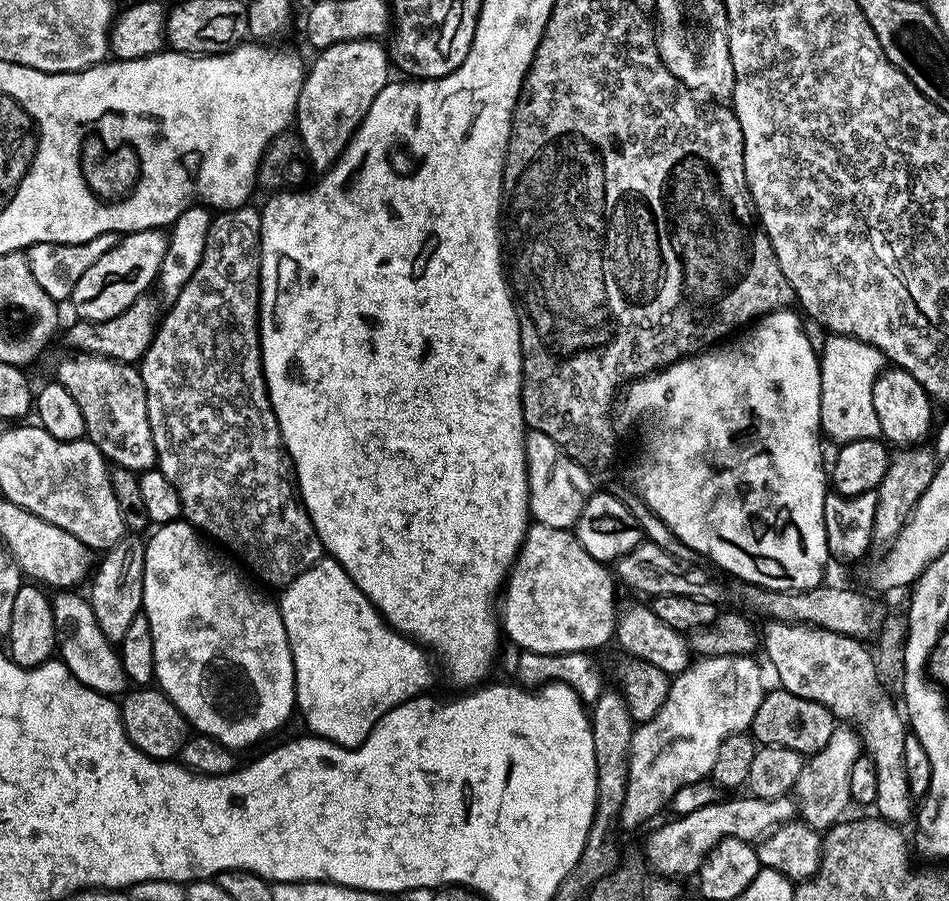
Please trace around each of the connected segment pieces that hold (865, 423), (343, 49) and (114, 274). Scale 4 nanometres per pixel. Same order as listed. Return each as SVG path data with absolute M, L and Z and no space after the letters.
M853 336L827 337L824 349L819 349L820 358L820 431L825 437L836 440L837 445L849 444L862 438L877 439L880 436L878 414L874 414L874 382L886 367L884 355L877 348Z
M379 39L351 40L338 42L329 48L319 49L317 58L307 69L304 85L298 94L298 106L294 117L294 128L304 144L304 155L313 169L327 170L335 164L336 159L344 152L344 147L352 141L352 135L366 118L370 110L370 102L378 98L378 94L390 83L390 52L380 45Z
M158 228L121 235L116 245L106 250L106 254L78 278L78 286L74 286L70 297L70 305L77 312L75 315L82 320L109 320L122 314L122 310L155 285L167 245L167 235Z

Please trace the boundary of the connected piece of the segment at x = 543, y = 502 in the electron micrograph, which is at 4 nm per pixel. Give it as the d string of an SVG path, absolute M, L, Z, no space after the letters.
M529 431L526 442L526 462L528 463L528 511L531 519L538 524L555 528L571 529L582 514L588 497L594 491L589 469L572 460L546 434Z

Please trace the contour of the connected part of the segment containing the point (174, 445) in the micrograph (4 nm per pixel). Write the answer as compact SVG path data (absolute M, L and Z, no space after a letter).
M247 204L241 208L227 209L213 215L210 234L206 238L206 254L202 254L202 262L198 262L198 270L194 270L194 278L190 278L190 282L182 286L182 294L178 294L178 298L163 313L156 336L146 350L143 360L139 361L138 367L146 390L146 410L150 418L150 434L154 438L158 471L174 486L174 490L178 490L183 519L205 537L215 541L217 545L225 544L220 546L227 549L233 557L243 561L247 571L257 581L265 580L268 584L287 586L295 576L300 576L321 559L322 545L294 487L292 459L284 449L284 439L280 436L280 427L264 381L264 367L260 365L260 211L257 207L252 207L253 205Z

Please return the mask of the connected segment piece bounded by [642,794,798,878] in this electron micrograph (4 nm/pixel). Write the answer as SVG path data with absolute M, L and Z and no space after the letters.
M736 794L733 800L717 798L713 804L702 806L702 810L694 810L685 816L677 815L676 820L668 820L661 828L656 828L644 840L642 855L647 867L653 873L661 872L664 878L679 878L678 876L695 877L703 866L703 862L711 854L712 848L720 843L722 839L736 838L749 842L759 842L772 832L780 824L787 824L788 821L797 819L798 809L795 799L791 795L779 796L778 798L758 798L751 794Z

